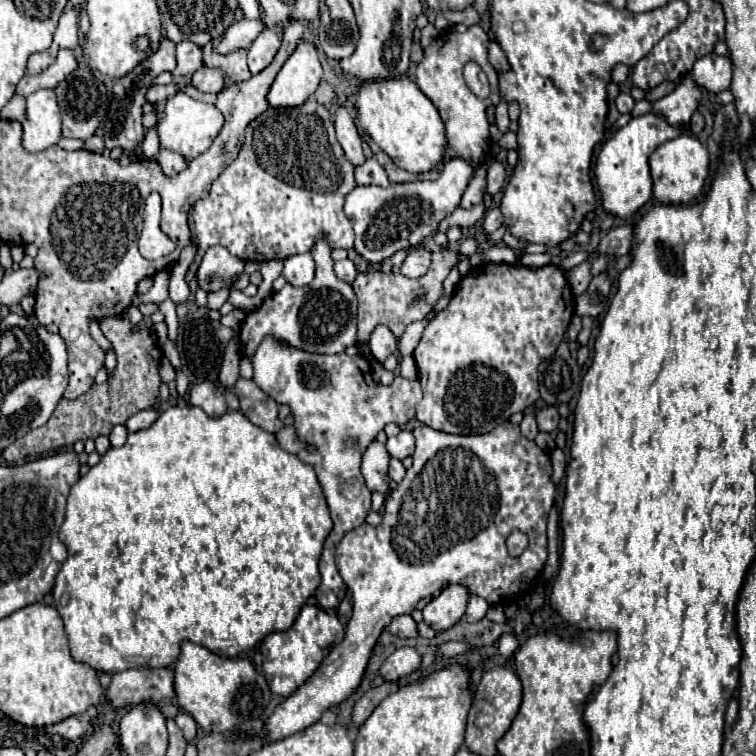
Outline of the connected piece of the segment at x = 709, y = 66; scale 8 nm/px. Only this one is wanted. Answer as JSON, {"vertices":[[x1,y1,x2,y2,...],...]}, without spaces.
{"vertices":[[709,54,709,56,703,56,699,62,695,62,695,66,691,70,691,76,695,78,695,82,699,86,717,94,717,92,729,90,733,66,731,66,729,58]]}

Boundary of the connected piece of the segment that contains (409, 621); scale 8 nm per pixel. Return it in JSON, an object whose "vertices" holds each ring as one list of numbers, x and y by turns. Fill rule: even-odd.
{"vertices":[[409,614,395,616,393,622,389,624,389,632,395,634,395,636,399,636,399,638,417,638,419,636,417,624,415,624,415,620]]}

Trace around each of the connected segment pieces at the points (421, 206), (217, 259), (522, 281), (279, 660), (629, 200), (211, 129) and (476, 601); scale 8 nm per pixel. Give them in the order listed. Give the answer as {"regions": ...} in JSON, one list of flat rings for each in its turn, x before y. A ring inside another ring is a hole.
{"regions":[[[455,156,445,160,439,178,433,182,391,184,389,188,355,186,355,190,345,198,345,214,355,230,355,250,367,262,377,264,393,256,397,250,419,244,435,234,439,222,459,206,473,172,475,166,471,160]],[[213,246,205,252,199,270,197,270,197,284,205,292,217,292,223,288,231,288,239,274,243,274,245,262,233,256,223,246]],[[481,264,471,268,469,274,463,276,461,282,457,284,447,308,437,312,437,316,427,324,421,342,413,352,417,370,419,370,419,382,423,386,423,400,417,406,417,420,433,430,447,432,447,434,487,434,495,426,507,422,511,414,523,412,527,406,535,404,539,400,539,370,537,368,547,356,551,356,557,350,573,314,575,314,575,302,573,302,571,286,563,270,555,264,547,264,541,268,527,268,527,266,515,266,515,264]],[[303,606,289,630,269,634,261,644,261,652,265,656,263,674,271,686,271,692,281,698,291,696,317,670,319,662,331,652,331,648,343,640,343,636,345,630,338,616,327,614,319,606]],[[643,114,631,118,627,126,623,126,601,146,595,164,595,176,601,190,603,208,609,214,619,218,629,218,651,198,653,182,649,178,649,156,659,144,673,140,683,132,685,132,683,126,671,126,667,120,663,120,657,114]],[[177,92,173,98,167,100,165,118,157,124,157,132,159,132,159,140,161,140,159,146,171,148,171,150,183,154,187,160,193,160,213,144,213,140,217,138,217,134,223,128,223,122,225,122,225,118,215,104,195,100,195,98,187,96,185,92]],[[471,594,469,596,469,604,467,604,467,612,465,612,463,620,467,620,467,622,479,622,479,620,485,618,487,608,489,608,489,602,485,598]]]}

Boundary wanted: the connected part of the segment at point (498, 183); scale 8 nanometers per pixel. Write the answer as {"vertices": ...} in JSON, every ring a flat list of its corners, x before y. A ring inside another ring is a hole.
{"vertices":[[493,162,487,174,487,192,497,194,505,186,505,168,501,162]]}

